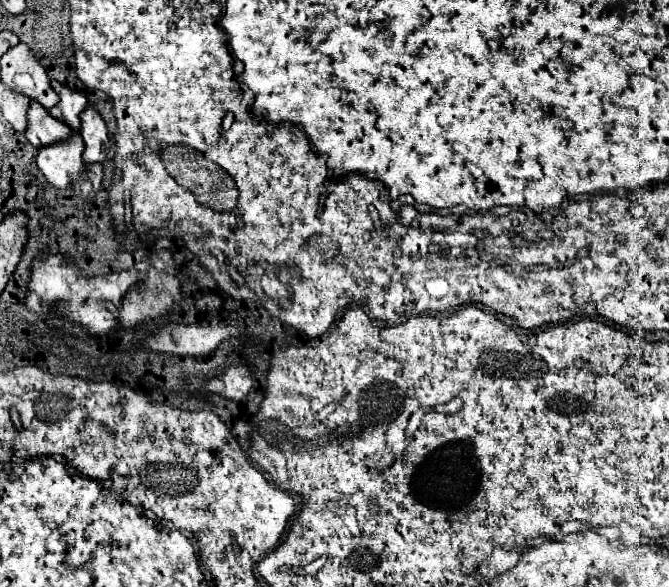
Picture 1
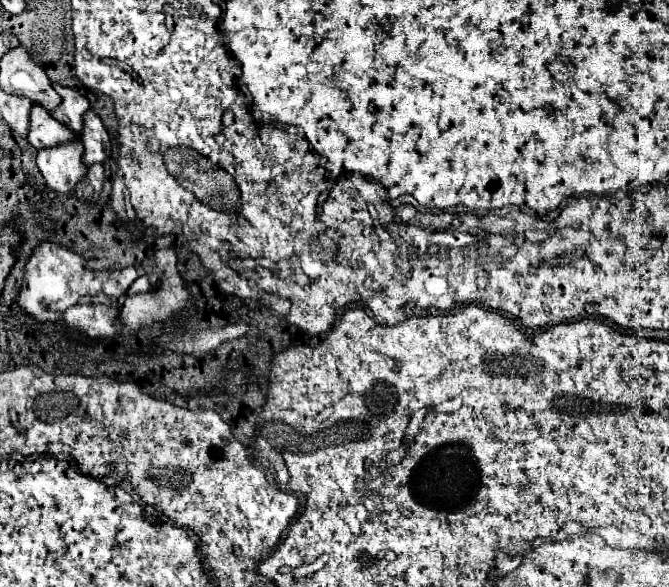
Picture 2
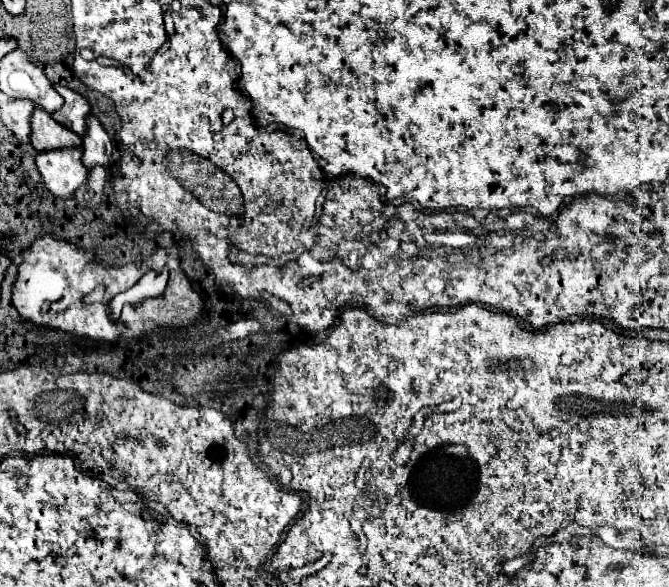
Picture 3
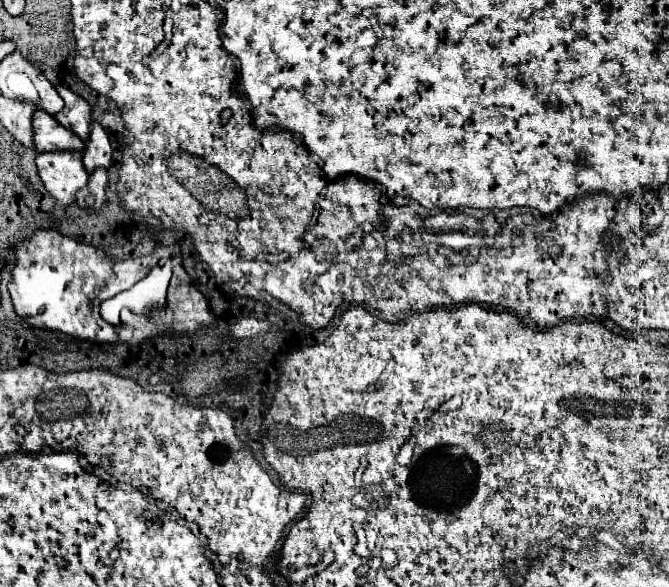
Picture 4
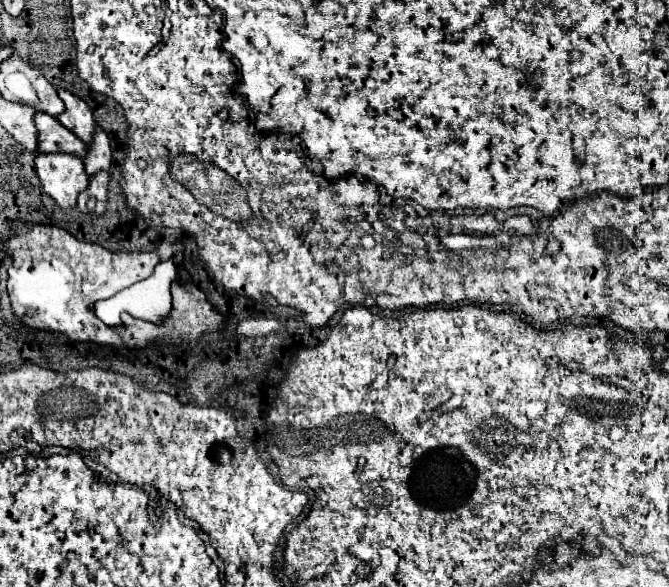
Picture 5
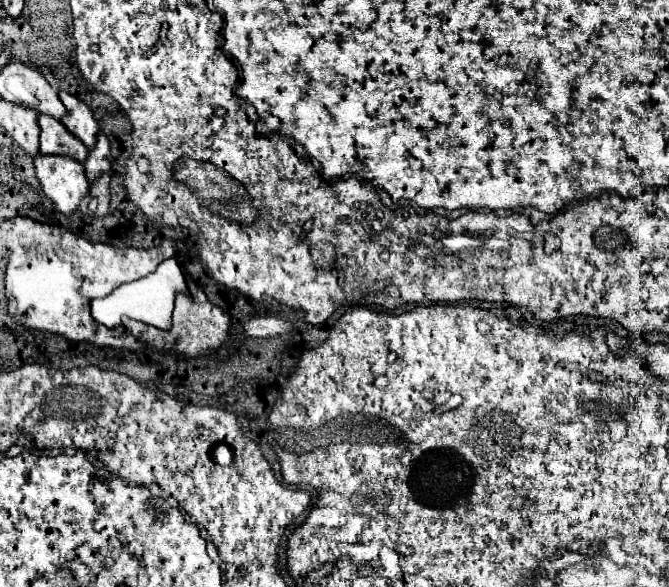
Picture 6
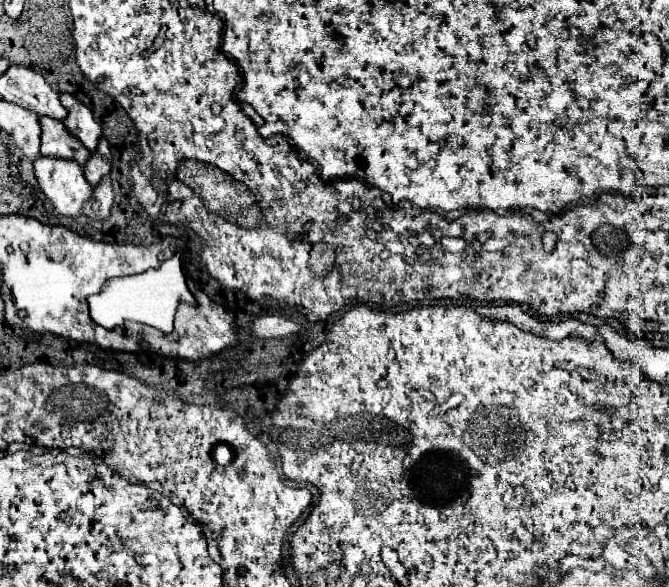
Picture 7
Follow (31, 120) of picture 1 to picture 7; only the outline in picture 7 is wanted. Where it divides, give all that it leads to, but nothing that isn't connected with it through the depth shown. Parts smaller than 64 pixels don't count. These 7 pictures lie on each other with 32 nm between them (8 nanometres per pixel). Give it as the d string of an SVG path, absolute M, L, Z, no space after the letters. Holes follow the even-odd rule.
M40 116L40 126L42 126L42 146L40 146L40 154L44 156L58 156L58 158L68 158L74 160L78 164L86 164L90 152L84 148L84 144L80 144L80 140L76 140L62 122L48 118L48 116Z

